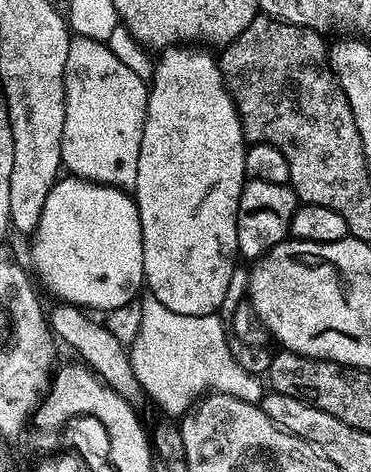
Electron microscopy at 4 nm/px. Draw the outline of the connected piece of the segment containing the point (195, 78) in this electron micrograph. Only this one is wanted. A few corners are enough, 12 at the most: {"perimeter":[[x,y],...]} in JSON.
{"perimeter":[[162,50],[133,196],[150,296],[218,314],[247,145],[214,56]]}

